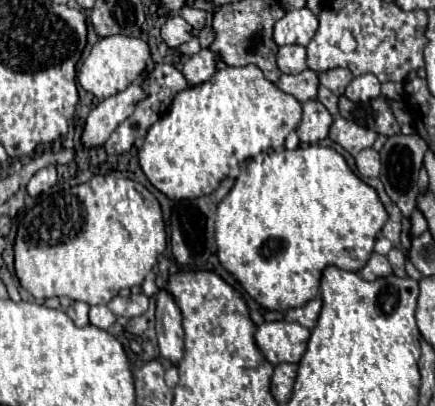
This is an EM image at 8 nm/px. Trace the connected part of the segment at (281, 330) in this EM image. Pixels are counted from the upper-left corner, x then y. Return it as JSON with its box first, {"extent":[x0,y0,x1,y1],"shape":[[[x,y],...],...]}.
{"extent":[255,321,311,365],"shape":[[[273,321],[257,327],[255,341],[259,351],[271,365],[299,363],[307,349],[309,335],[311,331],[299,323]]]}

